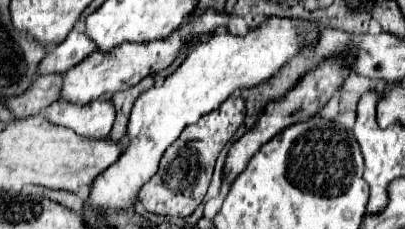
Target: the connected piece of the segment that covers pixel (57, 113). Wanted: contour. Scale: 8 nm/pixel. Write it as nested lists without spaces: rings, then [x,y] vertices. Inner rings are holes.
[[[108,97],[90,101],[86,105],[70,105],[66,101],[56,101],[44,113],[48,121],[64,125],[88,139],[104,139],[110,133],[116,117],[114,105],[110,105]]]

